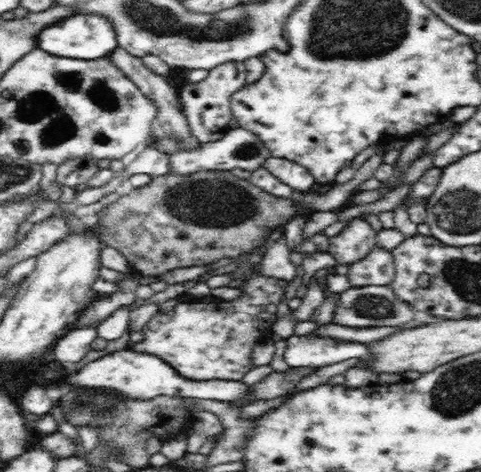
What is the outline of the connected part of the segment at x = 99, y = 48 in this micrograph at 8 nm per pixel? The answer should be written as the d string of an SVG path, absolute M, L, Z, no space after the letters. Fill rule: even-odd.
M70 16L42 30L38 38L38 48L44 52L80 60L109 57L118 47L116 28L108 28L104 20L80 20L80 16Z

